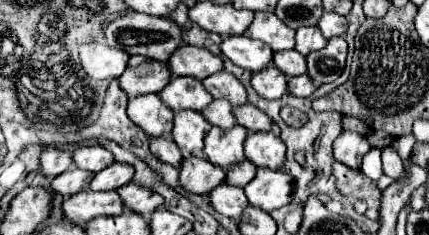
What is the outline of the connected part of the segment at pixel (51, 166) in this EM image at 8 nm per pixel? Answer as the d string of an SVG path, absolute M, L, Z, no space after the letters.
M45 147L43 153L41 153L41 157L39 157L39 163L41 163L41 173L47 179L53 179L53 177L61 175L63 171L67 171L73 165L73 157L65 149Z

